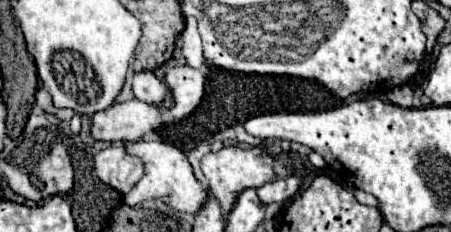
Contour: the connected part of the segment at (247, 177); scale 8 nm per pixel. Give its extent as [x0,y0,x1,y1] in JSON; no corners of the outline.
[202,146,274,214]

